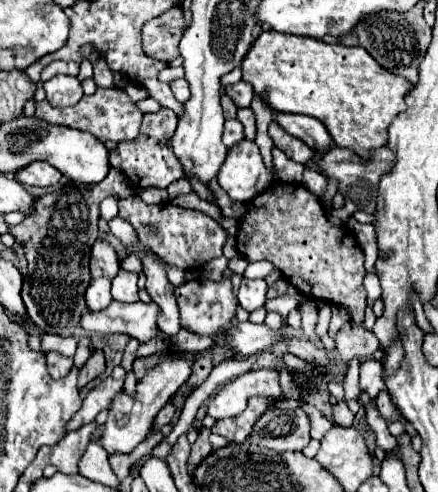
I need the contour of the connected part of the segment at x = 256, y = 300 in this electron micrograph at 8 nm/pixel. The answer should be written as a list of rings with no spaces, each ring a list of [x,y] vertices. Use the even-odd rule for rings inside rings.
[[[243,276],[241,286],[237,290],[237,300],[245,310],[253,312],[255,308],[265,304],[265,292],[267,292],[265,280],[249,280]]]

